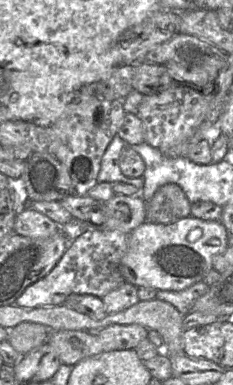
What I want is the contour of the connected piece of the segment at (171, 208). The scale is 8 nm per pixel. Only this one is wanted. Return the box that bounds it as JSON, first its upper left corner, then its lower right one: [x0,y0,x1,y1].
[145,183,191,224]

